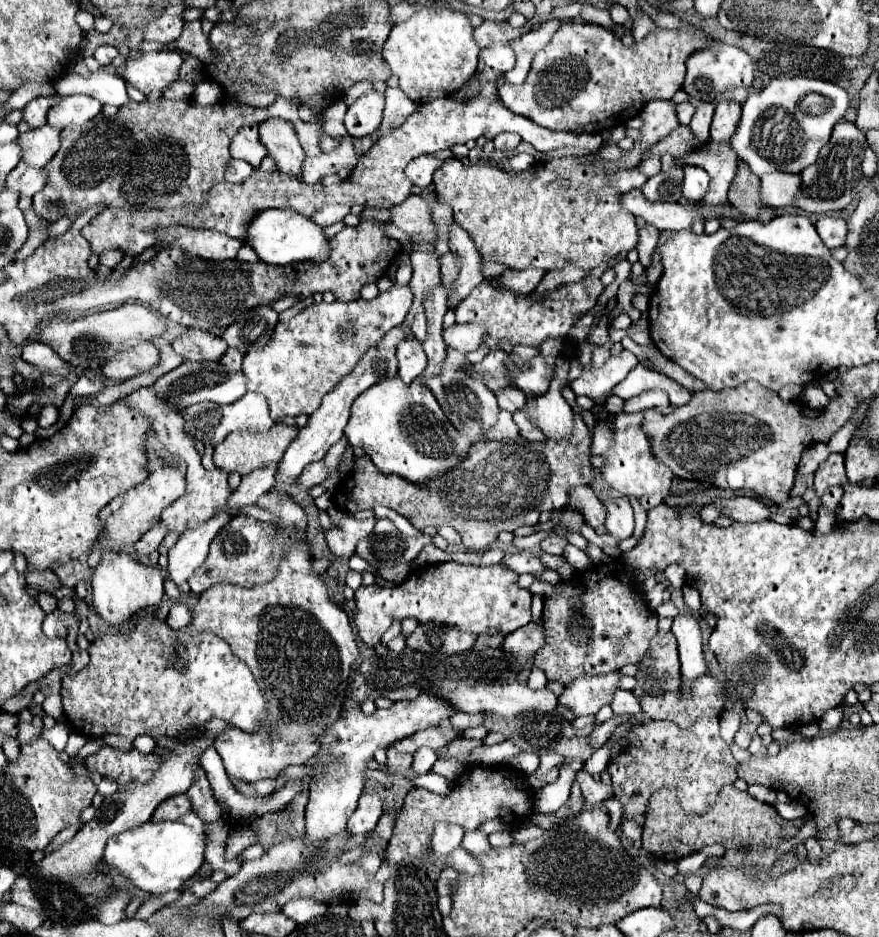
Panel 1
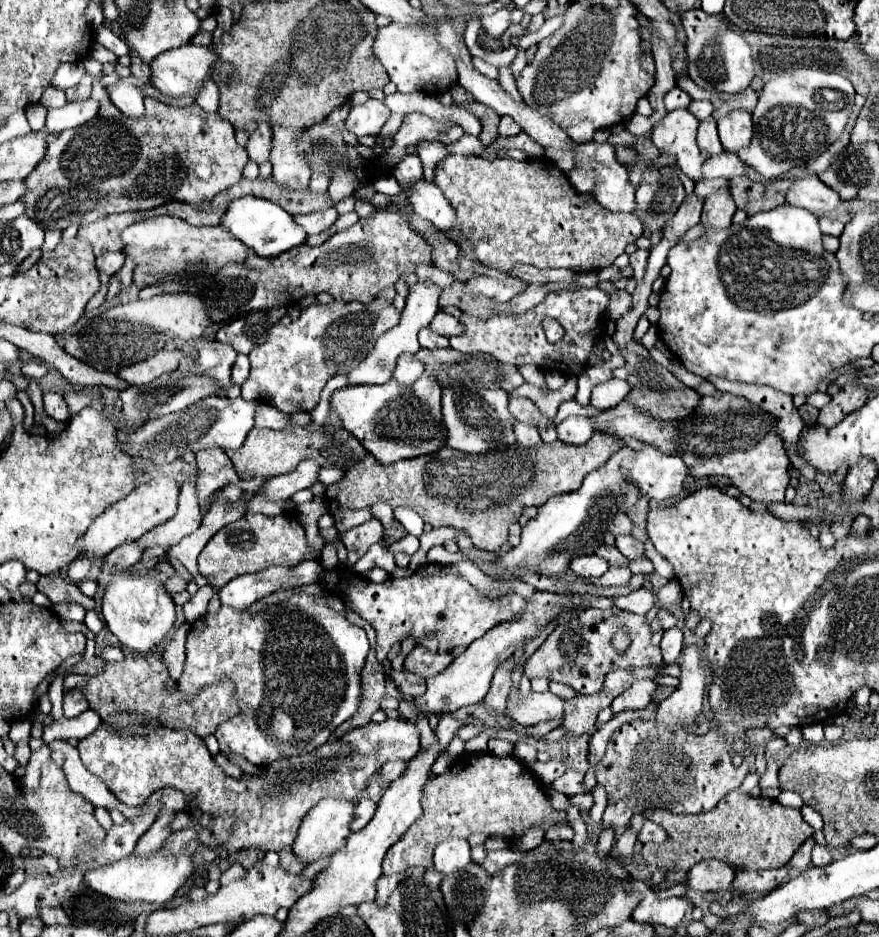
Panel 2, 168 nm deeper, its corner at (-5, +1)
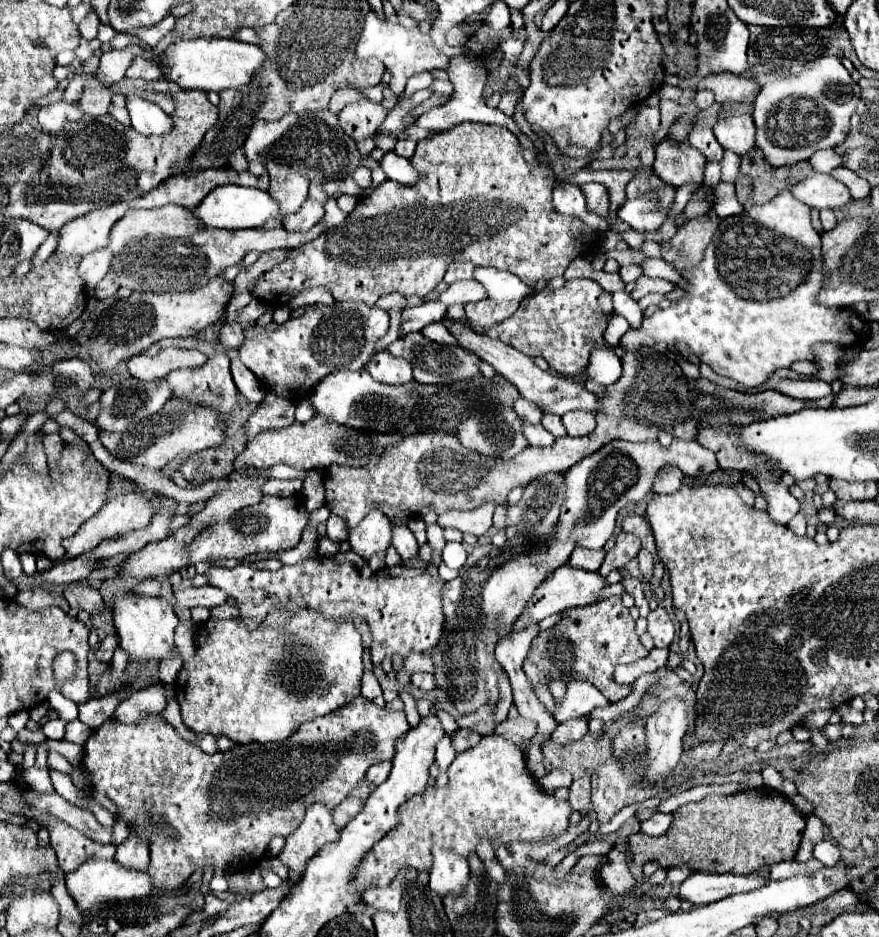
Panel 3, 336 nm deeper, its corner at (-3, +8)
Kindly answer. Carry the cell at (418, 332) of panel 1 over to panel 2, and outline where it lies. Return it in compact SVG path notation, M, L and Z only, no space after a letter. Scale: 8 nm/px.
M423 328L419 330L419 344L423 348L447 348L449 346L449 340L445 336L439 336L435 334L431 328Z

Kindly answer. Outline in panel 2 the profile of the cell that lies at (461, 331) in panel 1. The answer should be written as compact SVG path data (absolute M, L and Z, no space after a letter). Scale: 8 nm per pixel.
M439 310L439 314L431 322L431 330L445 336L445 338L453 338L453 336L463 334L463 324L455 316L449 316Z

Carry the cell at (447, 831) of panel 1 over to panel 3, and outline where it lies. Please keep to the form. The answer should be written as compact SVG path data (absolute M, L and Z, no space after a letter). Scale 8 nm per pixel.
M433 849L433 869L429 889L437 895L459 897L469 881L469 865L465 857L447 849Z

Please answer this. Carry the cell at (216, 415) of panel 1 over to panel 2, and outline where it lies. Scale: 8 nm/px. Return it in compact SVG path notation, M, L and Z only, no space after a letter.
M209 396L187 410L163 416L159 420L145 422L137 432L131 434L129 442L123 446L129 456L139 456L141 460L151 460L157 464L179 458L185 452L199 452L201 448L219 446L219 448L239 448L243 446L247 434L255 428L255 414L259 400L245 398L221 398Z

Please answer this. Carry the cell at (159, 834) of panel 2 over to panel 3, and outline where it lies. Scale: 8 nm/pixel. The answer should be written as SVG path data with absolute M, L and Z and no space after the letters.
M129 837L117 847L117 853L113 857L117 863L121 863L127 869L135 871L147 871L149 865L149 847L145 841L137 837Z

